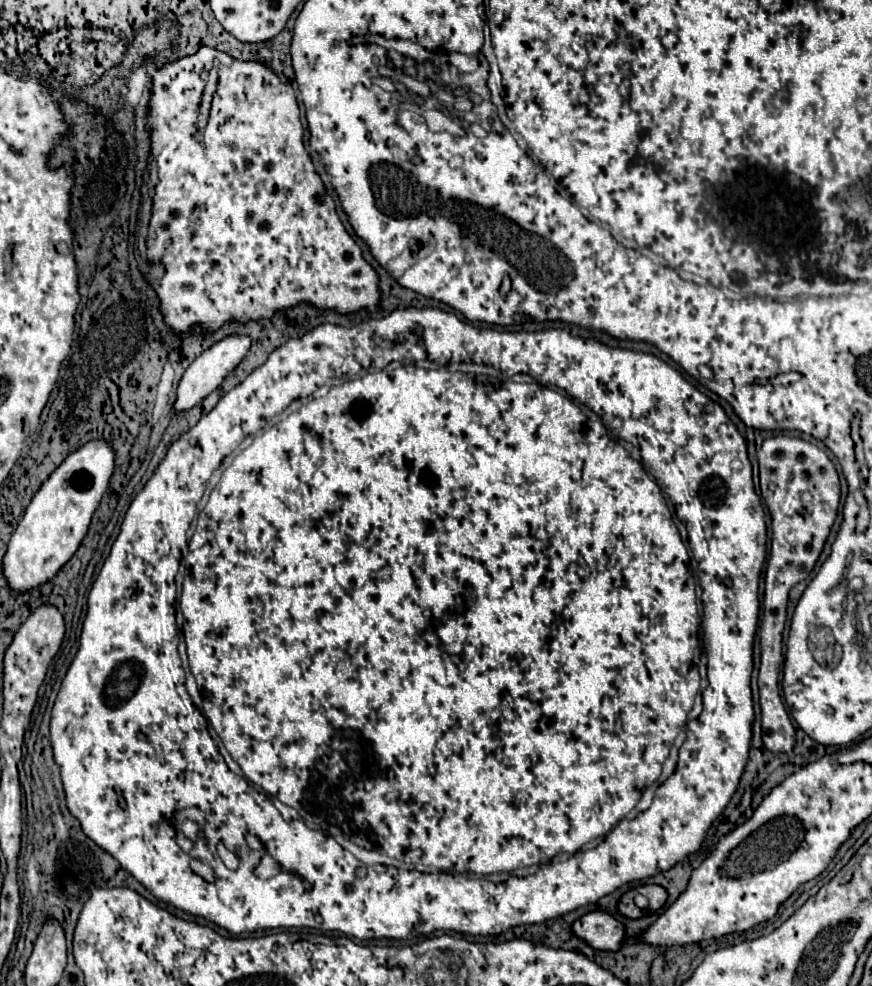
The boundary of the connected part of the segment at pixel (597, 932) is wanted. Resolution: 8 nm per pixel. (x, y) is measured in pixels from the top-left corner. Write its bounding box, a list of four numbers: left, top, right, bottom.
[572,912,624,950]

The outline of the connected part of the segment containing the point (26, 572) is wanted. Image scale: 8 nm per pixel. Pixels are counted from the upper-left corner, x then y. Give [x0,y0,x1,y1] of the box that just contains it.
[4,442,114,592]

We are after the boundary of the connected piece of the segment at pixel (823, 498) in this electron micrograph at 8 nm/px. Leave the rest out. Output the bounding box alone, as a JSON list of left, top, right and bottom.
[758,436,840,752]

